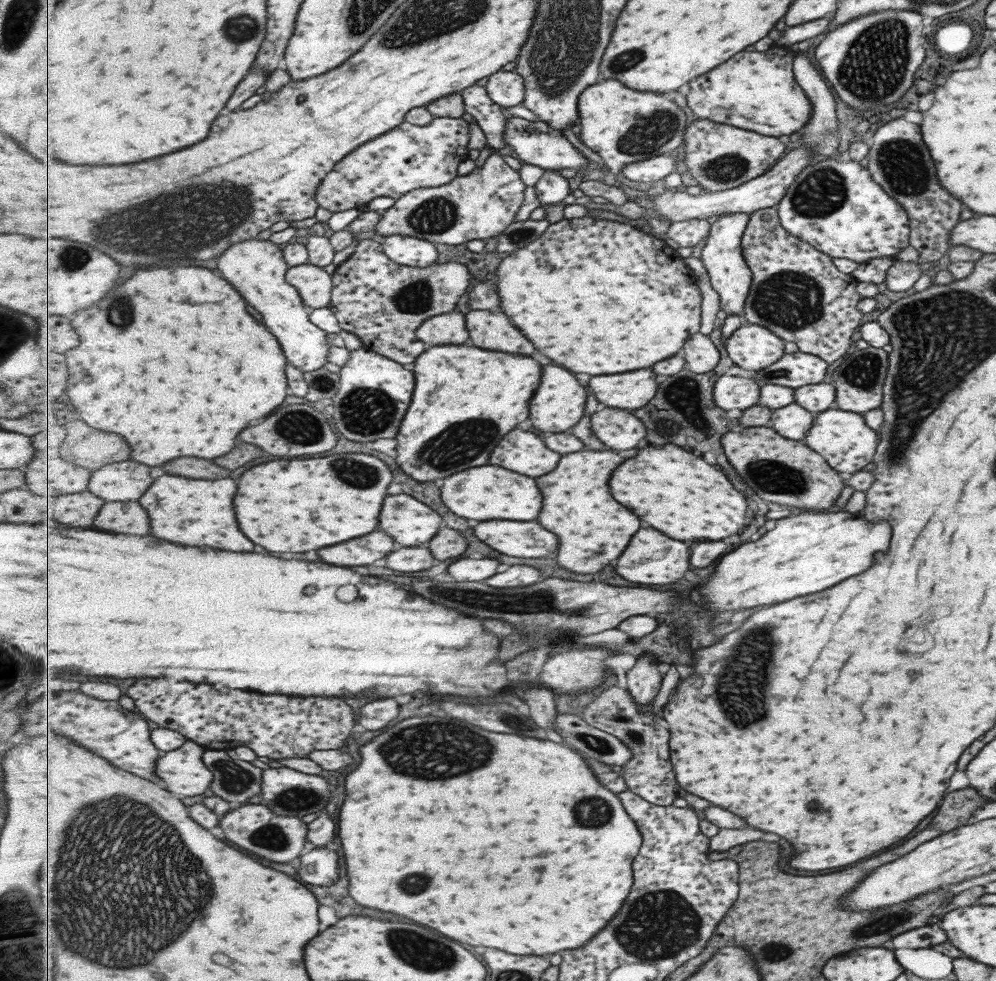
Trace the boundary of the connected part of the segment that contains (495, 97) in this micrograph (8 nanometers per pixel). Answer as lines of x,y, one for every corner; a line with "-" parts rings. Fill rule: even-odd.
500,71
489,77
486,90
493,102
506,109
524,103
527,85
520,73

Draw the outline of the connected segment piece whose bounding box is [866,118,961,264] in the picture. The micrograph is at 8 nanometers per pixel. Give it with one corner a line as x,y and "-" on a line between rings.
894,118
876,129
868,149
866,167
871,179
907,212
909,246
917,250
917,262
934,262
945,256
950,247
949,232
960,221
961,204
939,186
935,164
921,140
919,126
903,118

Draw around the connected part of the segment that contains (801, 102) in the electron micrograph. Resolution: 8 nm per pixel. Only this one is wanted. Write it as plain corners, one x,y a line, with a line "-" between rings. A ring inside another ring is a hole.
775,46
767,52
741,52
721,64
721,68
715,68
689,84
688,107
701,120
707,118
719,124
749,128
764,136
786,138
795,134
808,122
813,109
804,89
795,80
795,58
795,52
787,46

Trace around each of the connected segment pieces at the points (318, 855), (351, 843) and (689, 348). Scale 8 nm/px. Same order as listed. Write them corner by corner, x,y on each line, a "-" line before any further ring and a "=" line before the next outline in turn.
308,847
301,854
301,878
315,886
333,886
339,882
339,856
327,848
=
417,716
395,724
395,728
387,728
371,744
363,746
361,754
361,766
347,778
347,800
339,818
339,838
343,842
347,858
351,896
357,898
359,904
407,916
419,924
439,930
441,934
457,942
471,946
491,946
521,956
543,956
585,946
617,916
617,912
629,898
633,888
634,862
640,854
644,836
636,826
636,821
625,810
621,797
597,778
581,752
575,752
575,749
571,750
551,740
487,732
483,728
467,724
465,720
=
697,332
697,336
685,344
685,359
691,372
705,374
717,368
721,354
709,336

